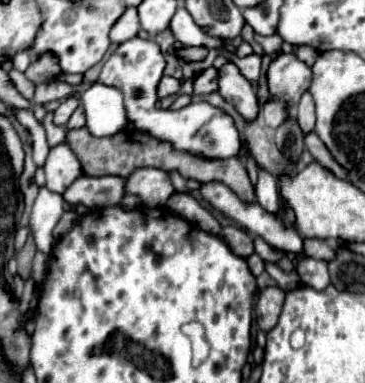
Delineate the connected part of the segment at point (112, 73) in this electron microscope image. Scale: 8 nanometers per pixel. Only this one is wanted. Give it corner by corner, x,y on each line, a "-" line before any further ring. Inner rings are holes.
133,37
117,47
117,51
111,55
111,59
103,65
99,81
105,85
115,85
123,91
123,103
127,109
129,119
139,131
151,133
153,137
161,141
169,141
175,149
189,151
193,155
203,155
209,159
225,159
225,157
237,157
241,151
239,133
233,125
233,119
223,113
221,109
199,101
189,103
187,107
179,111
157,111
157,83
163,73
165,61
157,47
157,43

